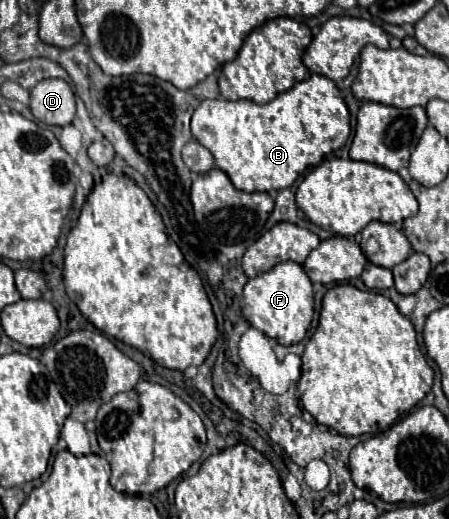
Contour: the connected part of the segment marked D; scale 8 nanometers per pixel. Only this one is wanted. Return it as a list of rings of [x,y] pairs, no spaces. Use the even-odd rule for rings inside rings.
[[[47,78],[31,90],[33,116],[49,126],[67,126],[75,116],[75,94],[65,80]]]

